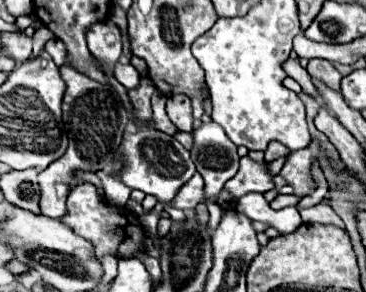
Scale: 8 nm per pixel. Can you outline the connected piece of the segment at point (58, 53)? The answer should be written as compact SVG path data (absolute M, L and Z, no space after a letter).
M57 38L49 40L49 42L47 42L47 52L51 54L51 58L55 60L57 66L67 64L67 52L65 52L65 44L63 44L61 40L57 40Z

